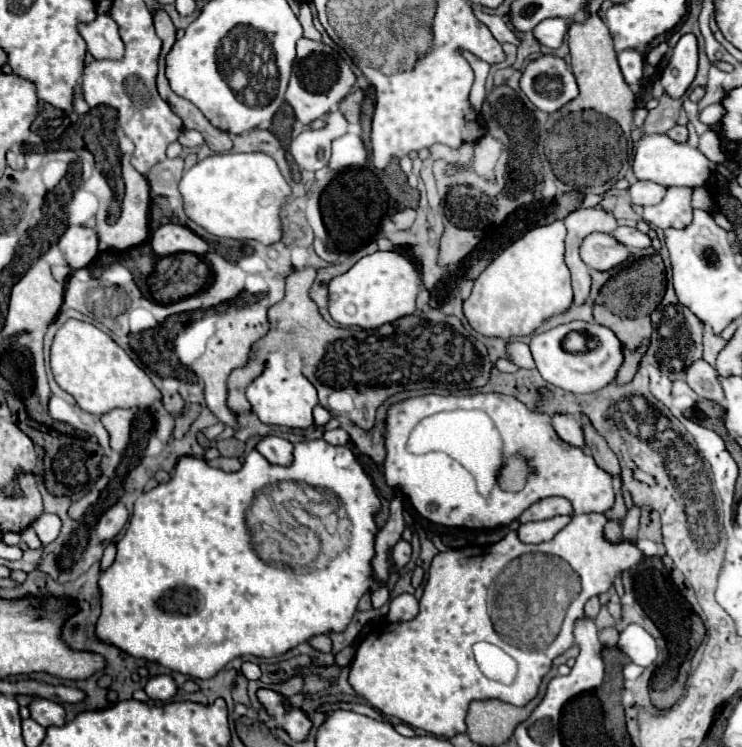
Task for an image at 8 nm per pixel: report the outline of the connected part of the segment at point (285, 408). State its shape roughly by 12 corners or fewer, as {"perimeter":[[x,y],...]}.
{"perimeter":[[269,367],[246,389],[262,423],[306,429],[314,385]]}

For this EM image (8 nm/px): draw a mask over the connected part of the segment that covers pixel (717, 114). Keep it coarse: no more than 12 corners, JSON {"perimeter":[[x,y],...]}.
{"perimeter":[[710,105],[700,111],[700,121],[718,127],[724,107]]}

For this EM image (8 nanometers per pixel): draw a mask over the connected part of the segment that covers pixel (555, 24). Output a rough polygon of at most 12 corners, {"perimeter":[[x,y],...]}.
{"perimeter":[[544,19],[534,27],[540,45],[560,47],[566,37],[564,19]]}

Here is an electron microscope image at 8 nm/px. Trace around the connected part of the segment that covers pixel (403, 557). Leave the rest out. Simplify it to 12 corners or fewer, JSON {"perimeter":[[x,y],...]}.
{"perimeter":[[404,539],[394,547],[396,567],[402,567],[410,561],[412,553],[410,543]]}

